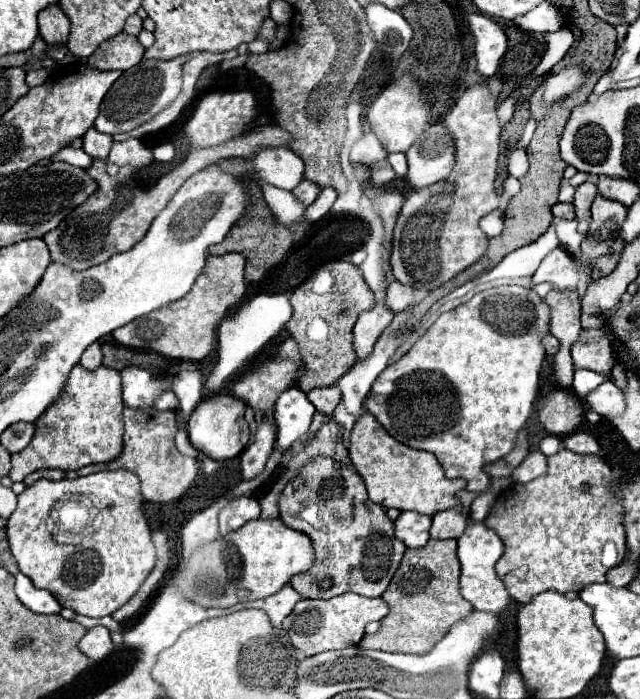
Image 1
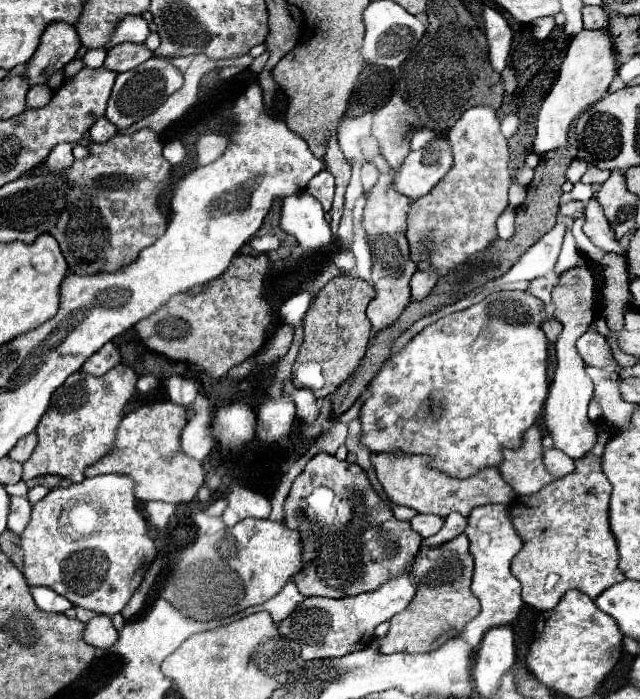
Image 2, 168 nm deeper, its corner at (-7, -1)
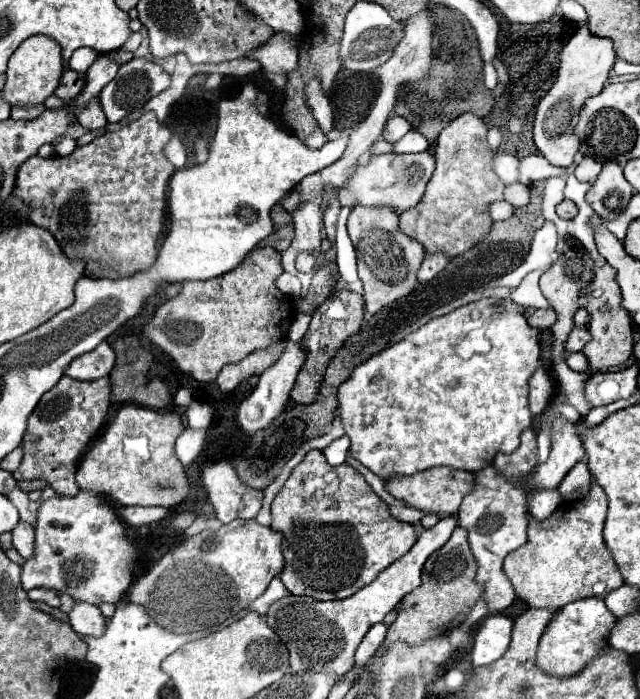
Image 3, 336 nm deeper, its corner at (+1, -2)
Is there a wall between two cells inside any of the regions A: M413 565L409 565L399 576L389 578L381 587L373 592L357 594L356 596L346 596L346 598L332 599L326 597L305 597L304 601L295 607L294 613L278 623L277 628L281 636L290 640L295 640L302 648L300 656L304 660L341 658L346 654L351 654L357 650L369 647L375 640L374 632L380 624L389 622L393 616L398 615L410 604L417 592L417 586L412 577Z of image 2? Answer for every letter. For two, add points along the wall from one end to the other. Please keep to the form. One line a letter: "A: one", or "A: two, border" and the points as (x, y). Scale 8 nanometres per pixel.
A: one

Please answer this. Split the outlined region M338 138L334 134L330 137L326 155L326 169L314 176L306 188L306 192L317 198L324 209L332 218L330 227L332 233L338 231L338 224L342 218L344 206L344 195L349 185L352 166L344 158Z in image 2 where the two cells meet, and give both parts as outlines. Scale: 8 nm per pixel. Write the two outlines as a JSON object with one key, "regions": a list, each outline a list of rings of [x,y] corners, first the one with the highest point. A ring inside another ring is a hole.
{"regions":[[[[334,134],[330,137],[326,155],[324,157],[326,162],[326,169],[331,171],[335,175],[335,196],[333,198],[333,206],[329,212],[330,217],[332,218],[330,227],[332,233],[336,234],[338,231],[338,224],[340,218],[342,218],[342,211],[344,206],[344,195],[346,193],[347,186],[349,185],[350,175],[352,174],[352,166],[344,158],[342,150],[340,150],[340,145],[338,138]]],[[[327,169],[322,170],[310,180],[306,192],[320,201],[324,213],[329,213],[335,196],[335,175]]]]}

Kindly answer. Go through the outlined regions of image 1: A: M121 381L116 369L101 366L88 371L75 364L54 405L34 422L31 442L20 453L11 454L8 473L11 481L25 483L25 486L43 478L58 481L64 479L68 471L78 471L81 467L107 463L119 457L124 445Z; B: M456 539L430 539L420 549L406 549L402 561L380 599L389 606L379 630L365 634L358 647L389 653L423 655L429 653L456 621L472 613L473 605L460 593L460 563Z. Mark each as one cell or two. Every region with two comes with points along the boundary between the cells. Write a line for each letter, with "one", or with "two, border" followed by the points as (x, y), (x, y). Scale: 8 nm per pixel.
A: two, border (66, 471), (54, 467), (38, 468), (27, 474), (22, 481)
B: one

